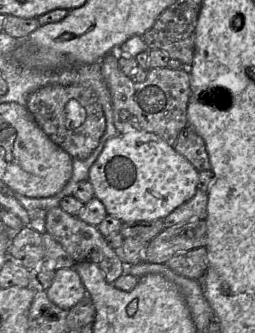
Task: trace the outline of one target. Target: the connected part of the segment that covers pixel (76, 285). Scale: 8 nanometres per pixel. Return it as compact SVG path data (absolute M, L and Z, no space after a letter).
M74 267L55 271L51 286L46 290L48 299L56 306L69 310L86 296L86 289Z

